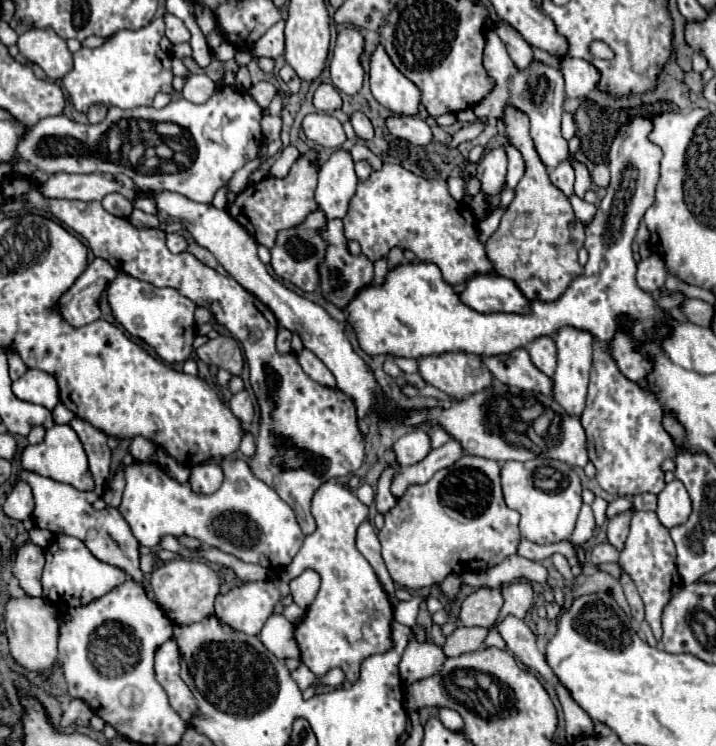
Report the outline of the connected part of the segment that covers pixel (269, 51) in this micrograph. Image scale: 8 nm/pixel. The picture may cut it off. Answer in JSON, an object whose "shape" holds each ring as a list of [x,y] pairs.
{"shape":[[[277,22],[273,24],[267,34],[255,42],[255,46],[251,48],[251,56],[253,58],[259,58],[259,56],[267,56],[267,58],[277,58],[279,54],[283,54],[285,50],[285,36],[283,36],[283,30],[285,30],[285,22]]]}

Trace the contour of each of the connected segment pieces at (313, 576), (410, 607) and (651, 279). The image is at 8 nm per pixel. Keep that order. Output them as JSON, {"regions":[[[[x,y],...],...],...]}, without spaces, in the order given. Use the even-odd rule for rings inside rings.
{"regions":[[[[305,570],[301,576],[297,576],[297,578],[289,584],[291,596],[293,596],[295,604],[301,606],[303,610],[307,610],[307,608],[313,604],[315,596],[317,596],[319,582],[321,582],[321,578],[319,578],[319,574],[313,572],[313,570]]],[[[413,596],[411,602],[399,602],[399,606],[395,608],[395,620],[413,628],[415,626],[415,618],[417,618],[417,612],[419,612],[419,606],[425,598],[423,596]]],[[[651,254],[649,258],[637,264],[639,288],[647,292],[659,292],[665,284],[665,278],[667,278],[667,268],[665,268],[665,260],[659,254]]]]}

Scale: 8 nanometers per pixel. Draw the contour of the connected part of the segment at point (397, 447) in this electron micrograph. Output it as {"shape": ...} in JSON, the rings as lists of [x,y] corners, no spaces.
{"shape":[[[417,428],[413,432],[407,432],[393,444],[393,450],[395,450],[395,458],[401,466],[417,464],[431,452],[429,434],[421,428]]]}

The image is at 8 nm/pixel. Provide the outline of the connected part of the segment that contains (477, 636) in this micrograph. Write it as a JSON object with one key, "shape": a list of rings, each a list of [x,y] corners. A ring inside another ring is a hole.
{"shape":[[[457,626],[457,630],[453,634],[449,634],[445,644],[443,644],[445,656],[461,656],[465,652],[479,650],[483,646],[483,640],[485,640],[487,632],[489,630],[479,628],[479,626],[473,626],[473,628]]]}

